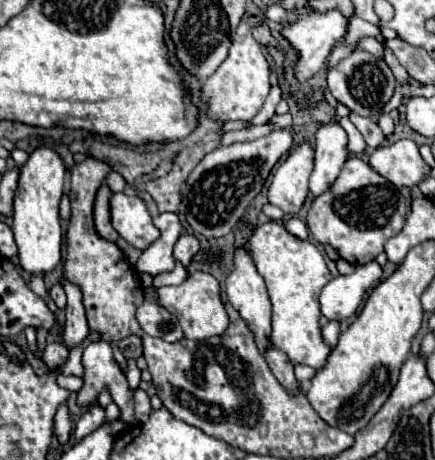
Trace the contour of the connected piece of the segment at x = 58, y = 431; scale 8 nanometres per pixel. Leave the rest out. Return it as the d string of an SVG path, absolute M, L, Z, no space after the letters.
M61 405L57 415L55 415L55 435L59 441L69 441L71 435L71 421L69 421L69 411L67 405Z

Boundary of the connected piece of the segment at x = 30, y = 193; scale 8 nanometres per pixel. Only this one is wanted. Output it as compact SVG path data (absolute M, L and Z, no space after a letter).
M47 147L35 149L29 161L21 167L19 187L15 193L13 233L19 247L19 265L31 275L51 273L61 261L61 223L59 223L59 201L63 195L65 167L61 157Z

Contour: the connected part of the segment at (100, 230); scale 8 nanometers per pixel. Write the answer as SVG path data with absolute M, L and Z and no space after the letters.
M101 185L95 197L95 205L93 205L93 223L95 223L95 231L99 237L115 243L117 231L111 227L111 221L109 221L109 197L111 197L109 187Z

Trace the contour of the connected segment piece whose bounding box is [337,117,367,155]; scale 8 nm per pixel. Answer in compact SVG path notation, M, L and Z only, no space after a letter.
M339 117L337 123L339 123L339 125L347 131L347 135L349 135L349 143L347 143L349 153L353 153L353 155L361 155L361 153L365 151L365 147L367 147L363 135L357 131L357 127L355 127L347 117Z

